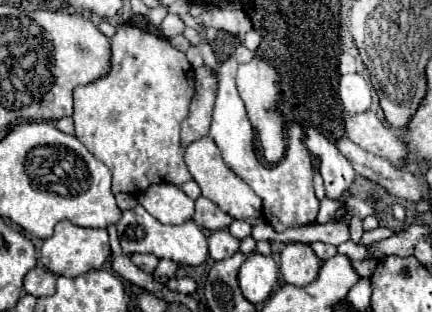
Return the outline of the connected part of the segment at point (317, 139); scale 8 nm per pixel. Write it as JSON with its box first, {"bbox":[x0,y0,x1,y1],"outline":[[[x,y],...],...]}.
{"bbox":[305,126,355,198],"outline":[[[307,126],[305,144],[311,154],[319,158],[319,172],[325,180],[325,194],[329,198],[339,198],[355,180],[355,170],[351,162],[347,162],[339,148],[311,126]]]}

